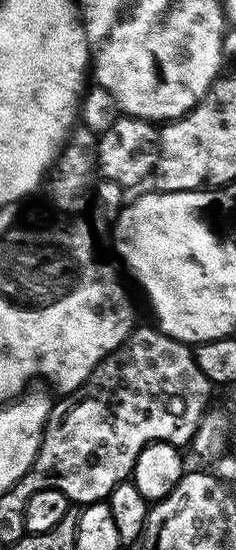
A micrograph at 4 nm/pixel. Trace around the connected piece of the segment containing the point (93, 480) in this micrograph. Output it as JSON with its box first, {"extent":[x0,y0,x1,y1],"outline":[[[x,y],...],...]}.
{"extent":[19,326,214,506],"outline":[[[141,326],[133,327],[132,332],[123,342],[123,350],[112,352],[105,360],[102,360],[86,378],[86,382],[82,382],[82,386],[78,386],[73,392],[67,393],[60,401],[57,399],[54,406],[48,415],[48,421],[44,427],[44,437],[40,443],[40,449],[36,455],[36,460],[32,464],[31,470],[20,479],[19,485],[28,488],[29,493],[37,492],[43,488],[57,488],[60,492],[68,495],[69,501],[80,503],[80,506],[90,504],[99,504],[107,501],[109,496],[116,487],[124,481],[127,481],[132,474],[132,468],[135,466],[135,460],[139,452],[152,443],[168,443],[179,445],[179,440],[191,437],[196,431],[196,427],[200,424],[200,417],[204,415],[209,407],[208,399],[211,398],[214,392],[214,386],[206,378],[206,374],[202,374],[202,370],[198,370],[198,362],[196,361],[196,353],[189,345],[183,344],[181,340],[175,340],[160,331],[159,327],[151,326],[152,328],[140,328]]]}

